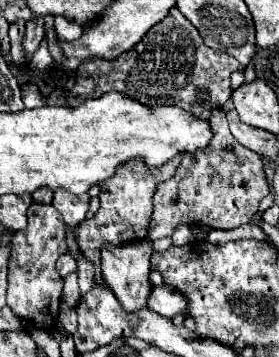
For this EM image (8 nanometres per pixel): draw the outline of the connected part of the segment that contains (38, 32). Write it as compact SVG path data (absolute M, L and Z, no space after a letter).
M34 18L30 22L26 22L26 36L22 40L22 48L28 52L28 54L34 54L40 46L44 38L44 24L42 24L42 18Z

